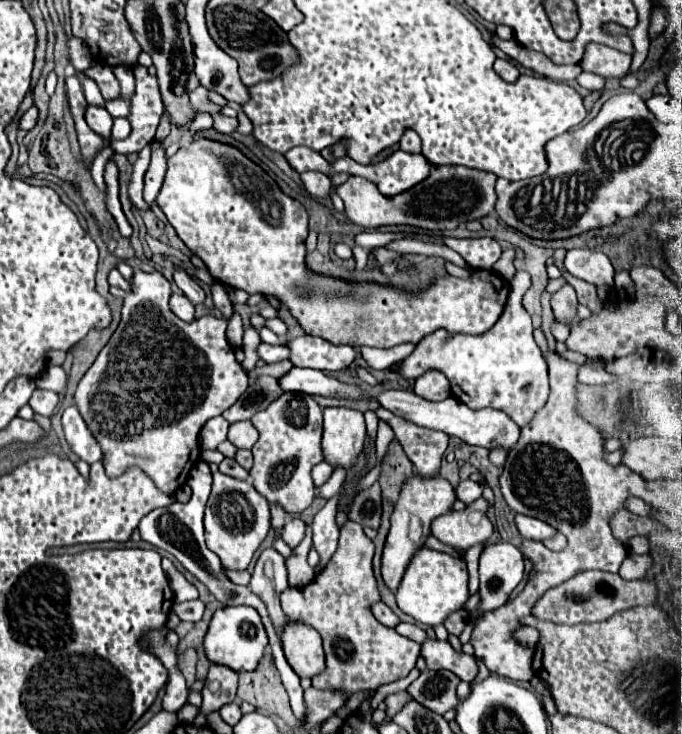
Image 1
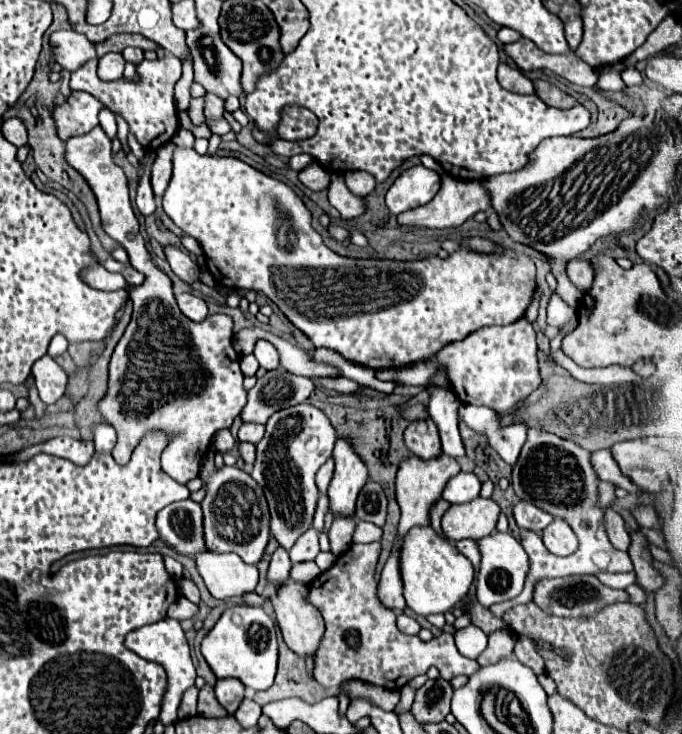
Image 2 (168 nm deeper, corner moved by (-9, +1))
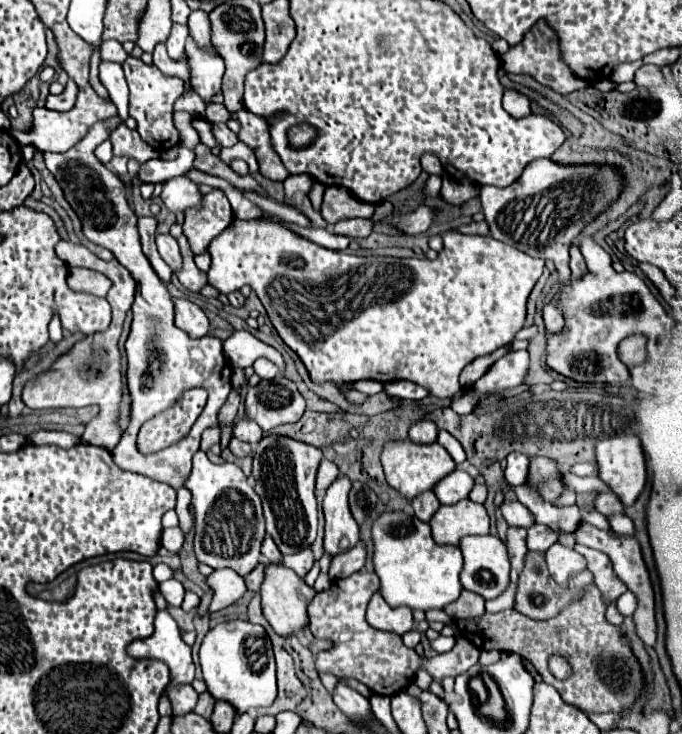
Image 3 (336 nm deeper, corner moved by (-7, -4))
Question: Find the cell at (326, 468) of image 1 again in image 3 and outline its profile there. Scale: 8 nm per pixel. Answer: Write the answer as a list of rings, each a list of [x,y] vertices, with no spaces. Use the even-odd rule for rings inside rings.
[[[322,459],[320,467],[318,467],[318,475],[316,475],[316,495],[318,495],[318,489],[320,491],[326,491],[330,487],[330,483],[338,477],[338,467],[334,463],[330,463],[328,459]]]

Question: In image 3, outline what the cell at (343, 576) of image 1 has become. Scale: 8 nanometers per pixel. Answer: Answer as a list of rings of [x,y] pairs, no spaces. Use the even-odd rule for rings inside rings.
[[[364,569],[352,573],[350,577],[332,579],[326,591],[316,593],[310,603],[310,631],[316,639],[328,639],[334,645],[316,655],[316,671],[318,673],[332,673],[338,679],[358,679],[364,683],[372,693],[378,695],[396,695],[404,691],[418,669],[428,671],[436,681],[444,677],[458,677],[472,665],[476,665],[480,649],[474,647],[466,637],[456,639],[456,645],[448,653],[436,653],[434,657],[418,655],[414,649],[402,643],[400,635],[390,631],[378,631],[366,623],[366,605],[374,591],[378,591],[380,579],[376,573]]]

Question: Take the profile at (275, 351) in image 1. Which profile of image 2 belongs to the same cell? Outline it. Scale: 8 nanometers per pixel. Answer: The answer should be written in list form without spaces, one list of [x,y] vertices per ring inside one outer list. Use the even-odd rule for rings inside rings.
[[[260,340],[256,344],[256,350],[254,350],[254,356],[258,360],[258,364],[264,368],[264,370],[274,370],[278,368],[278,354],[276,354],[276,348],[270,344],[270,342],[264,342]]]

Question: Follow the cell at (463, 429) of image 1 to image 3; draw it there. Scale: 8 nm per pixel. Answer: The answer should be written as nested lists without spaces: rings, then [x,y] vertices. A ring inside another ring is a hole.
[[[510,453],[510,457],[506,457],[506,481],[510,483],[510,487],[518,487],[526,483],[526,475],[528,475],[528,457],[524,453]]]

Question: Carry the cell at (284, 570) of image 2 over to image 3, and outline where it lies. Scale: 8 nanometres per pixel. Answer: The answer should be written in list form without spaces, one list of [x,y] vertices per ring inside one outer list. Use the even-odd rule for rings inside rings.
[[[266,535],[264,543],[262,543],[262,555],[264,555],[264,561],[268,561],[268,563],[280,563],[282,561],[282,553],[278,551],[278,547],[274,545],[270,535]]]

